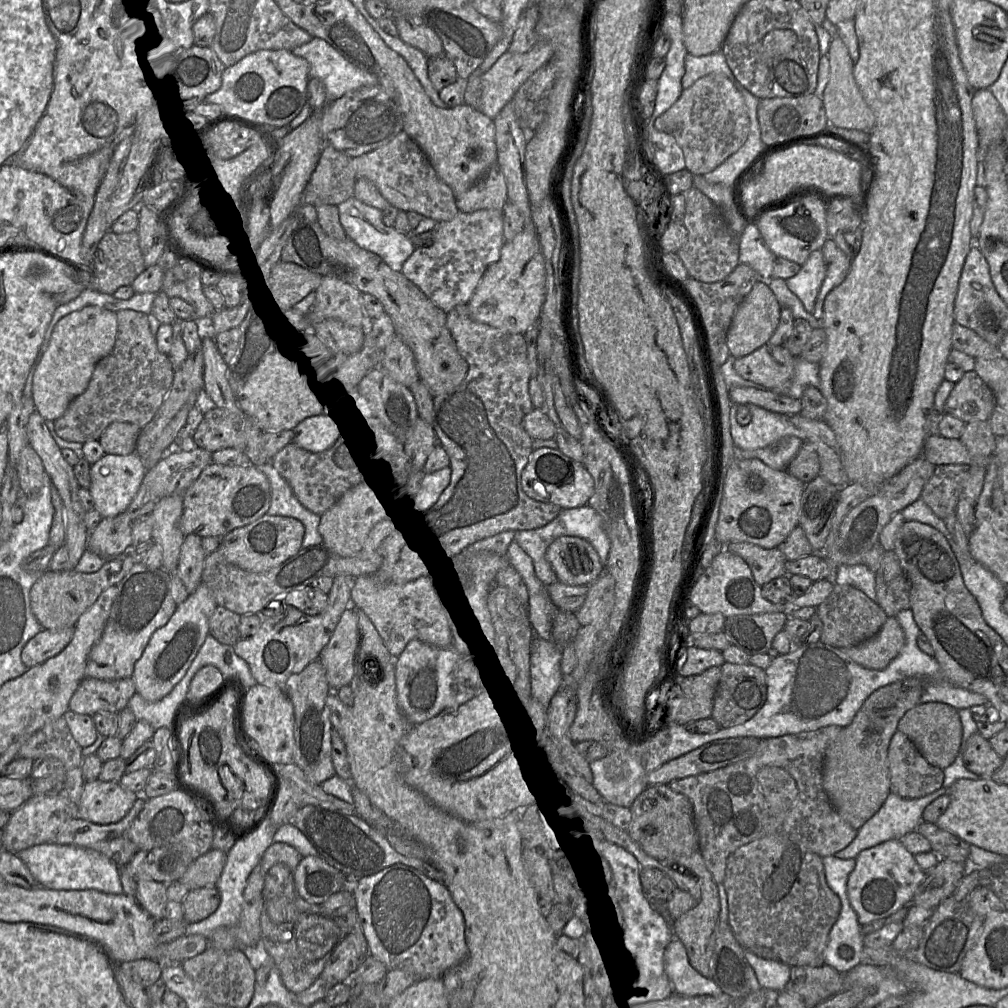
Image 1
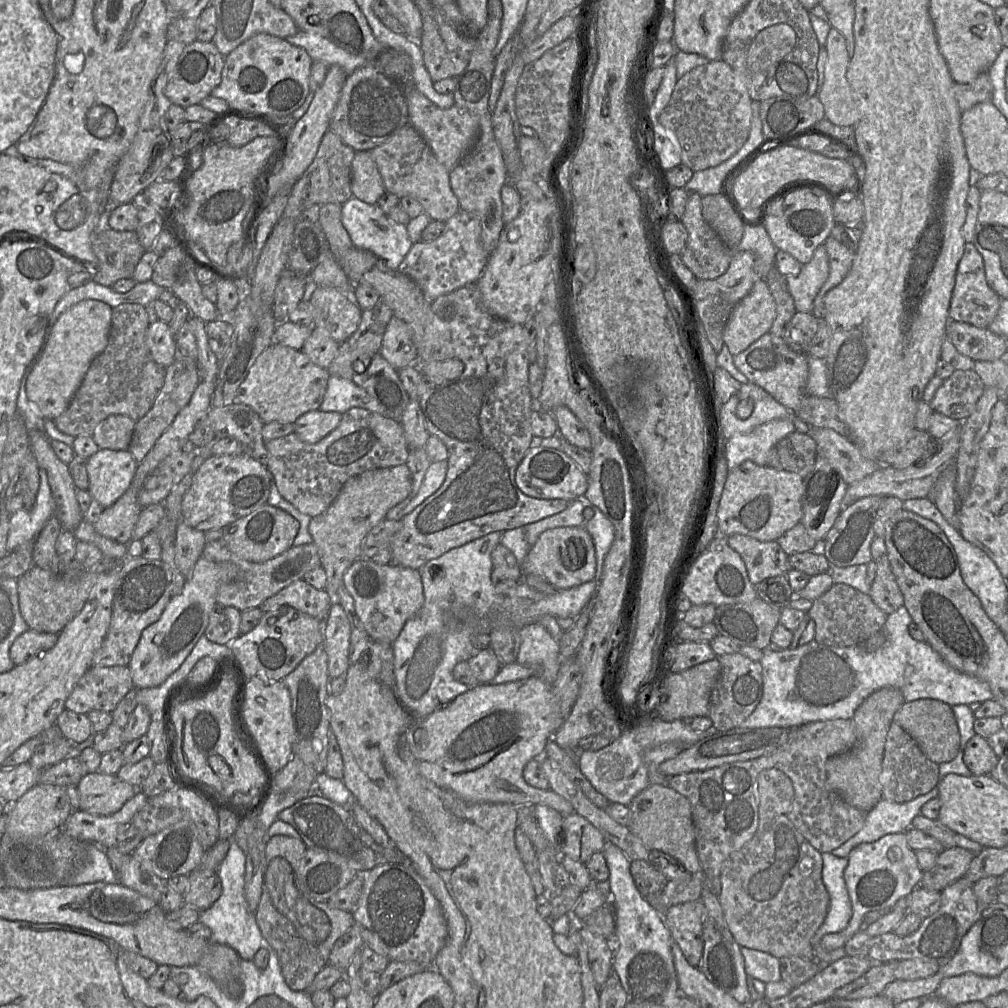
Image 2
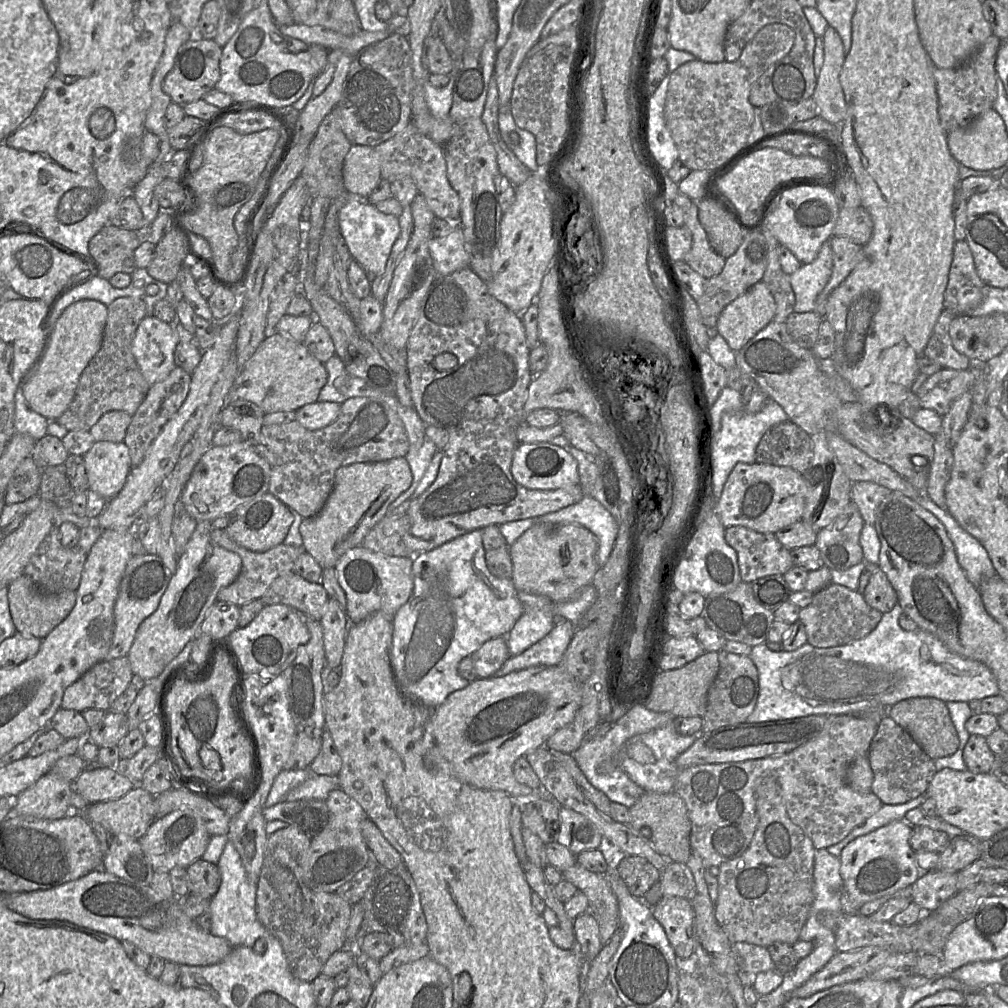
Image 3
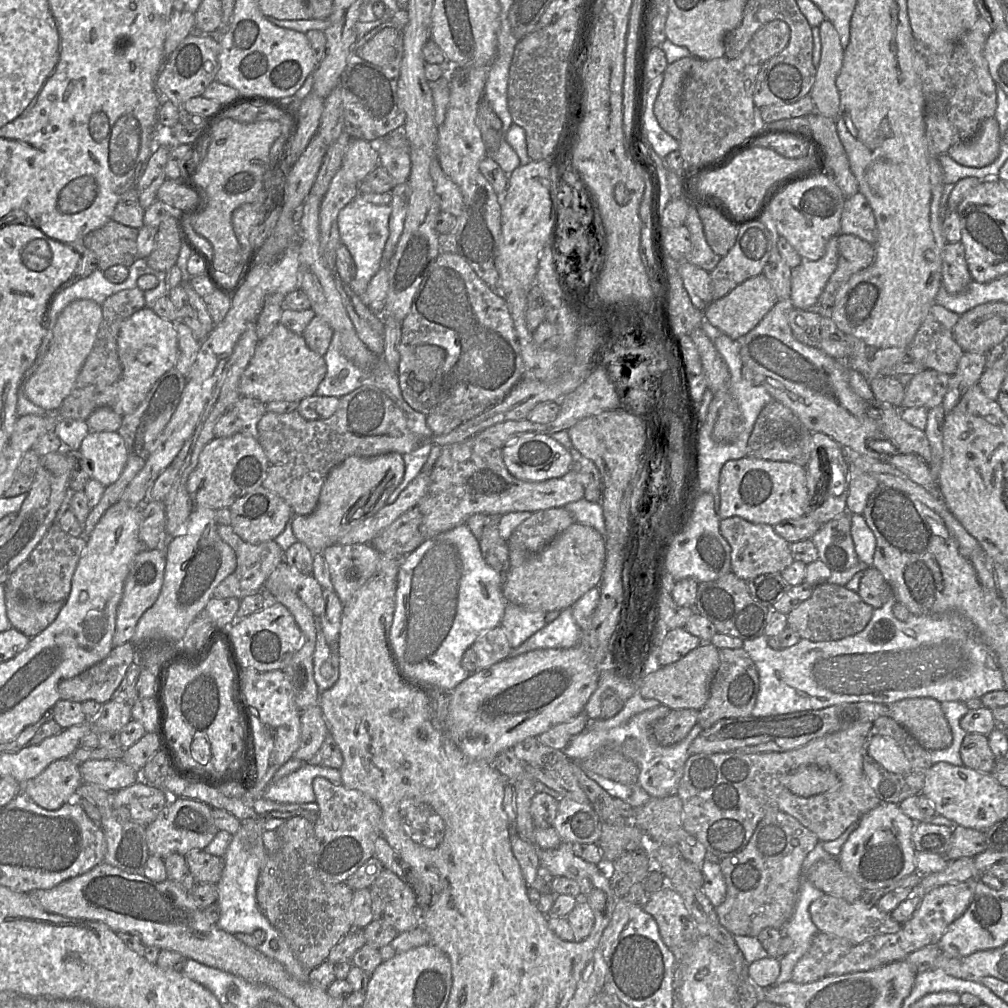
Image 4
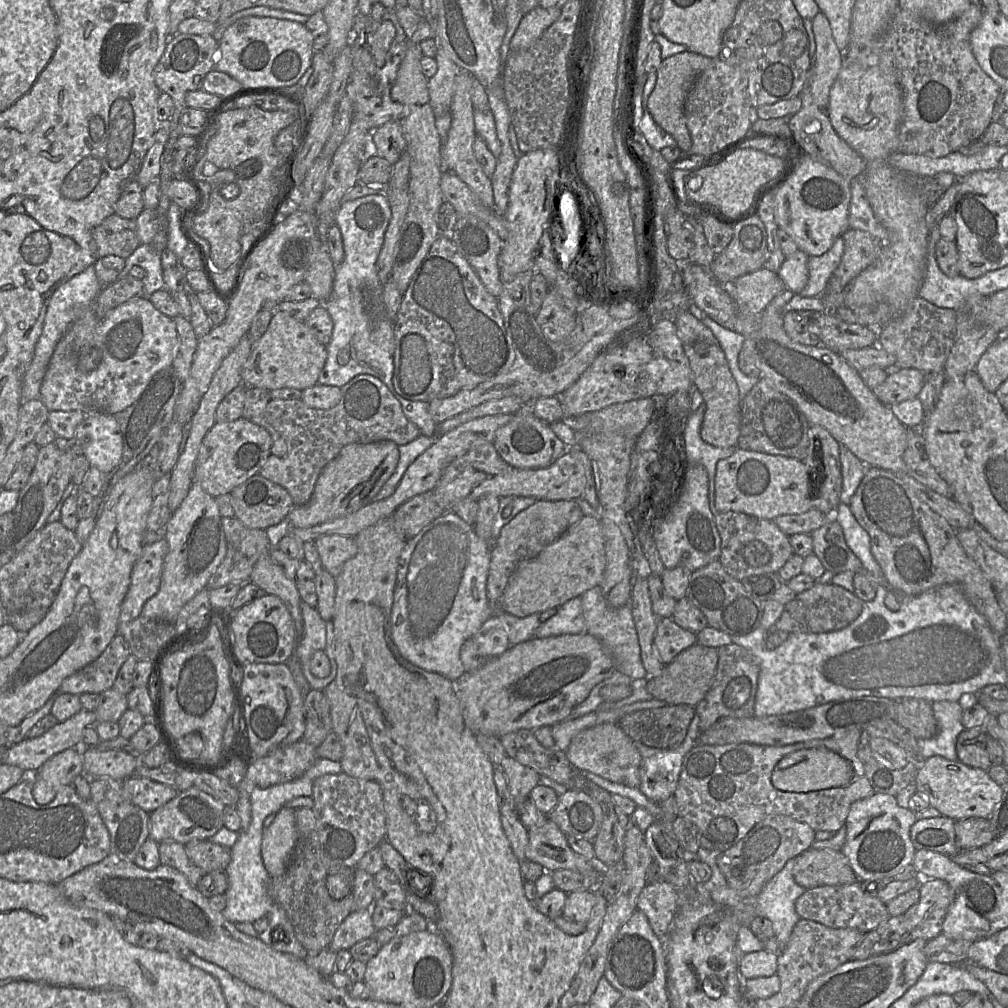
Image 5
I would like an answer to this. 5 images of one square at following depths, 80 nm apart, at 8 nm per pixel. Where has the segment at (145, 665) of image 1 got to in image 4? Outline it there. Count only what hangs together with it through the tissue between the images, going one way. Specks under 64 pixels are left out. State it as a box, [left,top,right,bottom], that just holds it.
[131,508,237,644]

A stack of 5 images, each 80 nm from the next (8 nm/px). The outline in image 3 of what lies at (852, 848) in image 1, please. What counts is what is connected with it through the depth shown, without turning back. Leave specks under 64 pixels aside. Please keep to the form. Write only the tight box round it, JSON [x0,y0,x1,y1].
[826,794,927,857]

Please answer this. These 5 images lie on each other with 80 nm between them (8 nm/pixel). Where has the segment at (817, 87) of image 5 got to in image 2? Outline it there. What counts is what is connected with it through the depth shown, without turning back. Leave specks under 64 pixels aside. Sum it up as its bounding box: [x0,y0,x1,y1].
[817,27,859,127]

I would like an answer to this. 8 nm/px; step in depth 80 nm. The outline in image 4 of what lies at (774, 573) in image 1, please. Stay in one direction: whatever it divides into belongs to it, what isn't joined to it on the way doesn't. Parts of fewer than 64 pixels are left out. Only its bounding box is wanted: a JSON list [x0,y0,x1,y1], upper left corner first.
[720,516,792,581]

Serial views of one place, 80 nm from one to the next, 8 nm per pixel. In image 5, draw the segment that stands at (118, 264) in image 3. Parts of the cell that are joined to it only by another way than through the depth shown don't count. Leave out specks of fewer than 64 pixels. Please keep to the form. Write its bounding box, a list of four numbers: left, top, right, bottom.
[91,213,139,259]

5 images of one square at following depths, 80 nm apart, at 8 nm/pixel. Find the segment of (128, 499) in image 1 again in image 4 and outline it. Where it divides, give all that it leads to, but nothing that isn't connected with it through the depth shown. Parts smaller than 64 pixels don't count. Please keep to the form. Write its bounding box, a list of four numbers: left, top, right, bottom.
[80,432,128,487]

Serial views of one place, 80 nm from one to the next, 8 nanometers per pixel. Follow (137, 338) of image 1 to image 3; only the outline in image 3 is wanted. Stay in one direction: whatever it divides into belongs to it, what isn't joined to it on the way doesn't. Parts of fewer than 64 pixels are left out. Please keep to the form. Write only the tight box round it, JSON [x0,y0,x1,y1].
[56,297,151,431]

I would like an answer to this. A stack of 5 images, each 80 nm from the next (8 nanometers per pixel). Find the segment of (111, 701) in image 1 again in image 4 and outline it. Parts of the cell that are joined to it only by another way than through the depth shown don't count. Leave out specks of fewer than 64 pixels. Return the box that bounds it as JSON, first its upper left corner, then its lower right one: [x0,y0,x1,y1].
[58,642,134,704]

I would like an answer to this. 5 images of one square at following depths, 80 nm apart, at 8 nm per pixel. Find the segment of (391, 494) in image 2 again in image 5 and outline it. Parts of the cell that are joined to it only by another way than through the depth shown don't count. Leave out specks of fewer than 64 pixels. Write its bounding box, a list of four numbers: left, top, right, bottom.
[287,440,398,528]

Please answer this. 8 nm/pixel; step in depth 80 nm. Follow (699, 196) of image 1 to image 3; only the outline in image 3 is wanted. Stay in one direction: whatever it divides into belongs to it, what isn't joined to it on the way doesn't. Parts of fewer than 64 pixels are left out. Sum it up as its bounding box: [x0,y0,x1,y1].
[684,202,726,279]

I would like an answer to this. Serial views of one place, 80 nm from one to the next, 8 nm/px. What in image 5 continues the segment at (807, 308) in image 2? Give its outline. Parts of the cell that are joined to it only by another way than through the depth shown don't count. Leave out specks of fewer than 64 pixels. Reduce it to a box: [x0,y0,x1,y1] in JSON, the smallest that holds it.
[801,237,844,298]

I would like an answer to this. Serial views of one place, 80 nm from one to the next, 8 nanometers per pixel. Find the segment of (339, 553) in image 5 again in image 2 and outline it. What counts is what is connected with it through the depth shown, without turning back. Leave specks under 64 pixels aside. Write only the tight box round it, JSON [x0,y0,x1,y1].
[343,557,424,645]

